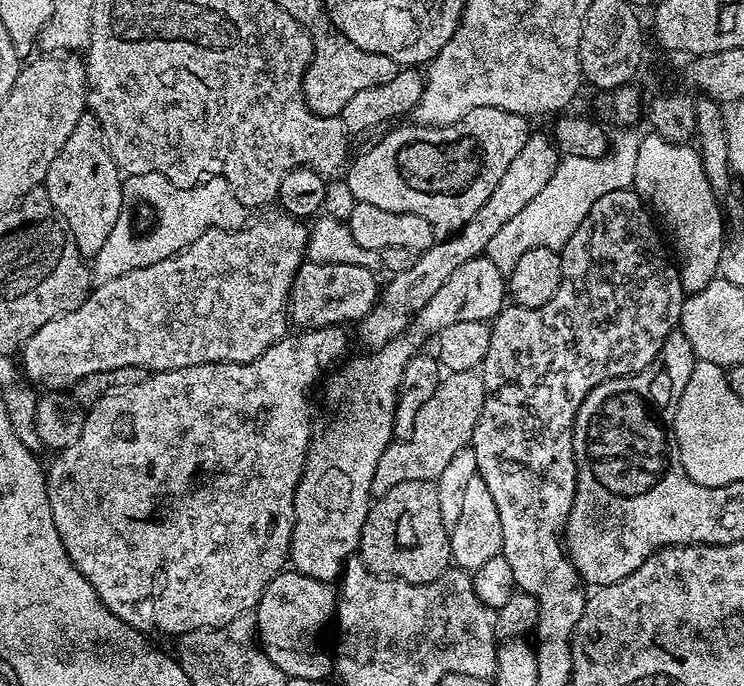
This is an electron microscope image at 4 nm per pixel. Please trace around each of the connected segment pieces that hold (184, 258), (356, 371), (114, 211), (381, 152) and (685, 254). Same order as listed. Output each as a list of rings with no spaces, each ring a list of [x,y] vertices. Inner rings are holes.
[[[287,214],[279,215],[273,220],[266,221],[265,224],[249,223],[242,228],[211,228],[203,232],[194,242],[190,242],[190,246],[186,246],[182,251],[176,252],[162,262],[154,262],[154,266],[130,270],[110,282],[96,284],[88,293],[86,302],[82,302],[82,306],[78,306],[78,310],[67,312],[46,322],[46,326],[42,326],[42,330],[35,332],[24,343],[22,367],[25,376],[32,381],[37,389],[58,392],[71,389],[72,384],[78,382],[78,378],[86,378],[86,374],[98,374],[98,370],[118,370],[118,366],[138,366],[144,369],[145,373],[151,374],[178,370],[186,366],[198,366],[199,364],[217,364],[218,362],[245,364],[258,358],[263,352],[270,350],[270,346],[274,346],[274,342],[283,340],[285,336],[289,335],[288,299],[290,298],[290,290],[301,264],[305,263],[308,251],[309,225],[303,219],[293,218]]]
[[[488,255],[479,256],[470,262],[462,262],[462,266],[458,266],[458,270],[454,270],[454,274],[446,278],[438,294],[434,294],[434,298],[430,298],[430,302],[422,306],[422,310],[403,336],[364,354],[368,356],[353,355],[323,381],[324,397],[321,398],[320,404],[318,400],[318,411],[312,421],[312,441],[308,447],[308,457],[304,463],[302,478],[298,482],[298,490],[294,494],[294,530],[290,564],[295,571],[325,582],[335,581],[343,573],[345,564],[353,559],[354,553],[359,549],[362,526],[374,499],[374,470],[378,467],[378,458],[382,458],[388,445],[393,443],[392,427],[396,417],[396,404],[400,400],[402,374],[412,356],[417,355],[419,348],[416,347],[427,336],[435,337],[446,326],[454,326],[454,322],[491,322],[505,307],[506,276],[498,270],[498,266],[494,266],[494,262],[490,262]]]
[[[86,114],[82,118],[78,118],[78,126],[74,126],[70,138],[66,138],[66,146],[62,146],[62,150],[58,150],[58,158],[54,158],[54,162],[50,162],[50,170],[46,174],[42,186],[48,191],[48,197],[54,210],[58,210],[58,214],[66,222],[80,255],[85,258],[96,256],[98,250],[102,250],[102,245],[106,243],[110,230],[114,230],[114,222],[118,222],[120,213],[126,208],[122,173],[116,167],[114,158],[106,146],[102,126],[96,116]]]
[[[478,106],[445,128],[407,123],[386,133],[357,160],[355,157],[347,165],[346,179],[357,202],[379,206],[381,210],[398,214],[418,214],[418,218],[426,218],[426,222],[430,222],[440,238],[459,232],[462,226],[466,226],[466,222],[470,222],[470,218],[474,218],[474,214],[478,214],[478,210],[482,210],[482,206],[486,206],[486,198],[494,194],[494,186],[498,186],[502,174],[506,174],[510,162],[514,162],[518,150],[522,150],[530,135],[529,121],[525,117],[498,110],[494,106]]]
[[[655,134],[645,135],[634,162],[632,188],[655,213],[659,223],[668,227],[676,243],[675,255],[678,257],[680,281],[685,293],[706,290],[706,286],[717,279],[720,261],[726,255],[726,243],[724,212],[716,201],[719,200],[718,193],[710,186],[710,178],[706,178],[699,151],[688,144],[671,144]]]

